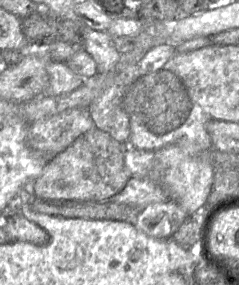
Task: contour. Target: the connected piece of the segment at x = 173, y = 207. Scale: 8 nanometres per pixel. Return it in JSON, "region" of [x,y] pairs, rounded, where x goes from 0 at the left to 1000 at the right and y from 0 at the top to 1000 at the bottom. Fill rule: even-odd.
{"region":[[[724,705],[649,709],[611,723],[556,786],[582,811],[653,839],[720,835],[782,747]]]}

